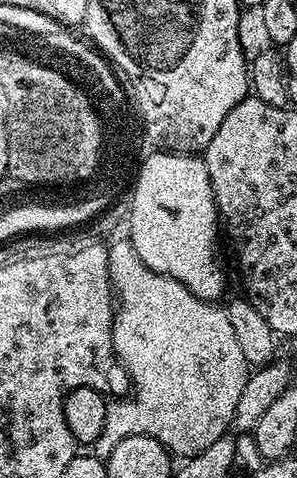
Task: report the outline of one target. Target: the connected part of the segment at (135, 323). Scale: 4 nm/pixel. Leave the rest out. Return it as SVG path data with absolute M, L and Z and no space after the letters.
M121 235L108 242L109 280L119 304L113 318L113 352L121 366L127 371L133 397L122 401L109 401L107 423L103 432L91 447L94 457L108 459L115 446L131 435L147 435L159 439L170 454L182 453L188 459L202 453L215 439L230 432L235 407L239 407L239 395L247 383L251 366L239 351L239 339L231 327L231 319L224 308L202 301L183 283L159 275L139 259L128 235Z

